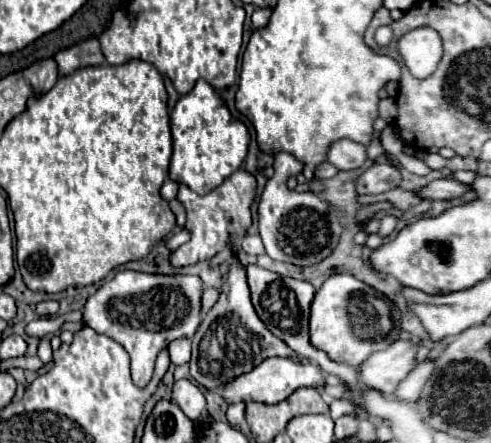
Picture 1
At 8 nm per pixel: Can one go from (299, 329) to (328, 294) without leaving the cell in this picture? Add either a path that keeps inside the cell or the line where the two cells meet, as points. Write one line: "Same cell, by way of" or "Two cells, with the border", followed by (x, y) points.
Two cells, with the border (318, 290), (315, 293), (313, 303), (311, 303), (309, 319), (310, 344), (313, 344), (314, 348), (324, 351), (333, 361), (340, 364)

